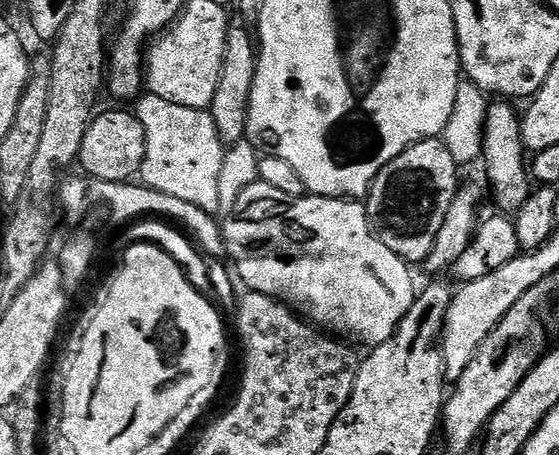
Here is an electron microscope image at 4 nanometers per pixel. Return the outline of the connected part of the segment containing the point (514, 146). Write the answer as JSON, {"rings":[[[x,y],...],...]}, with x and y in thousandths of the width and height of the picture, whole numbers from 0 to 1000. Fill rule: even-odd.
{"rings":[[[886,222],[871,237],[864,286],[864,336],[860,360],[878,409],[878,429],[898,470],[914,477],[939,451],[950,431],[953,396],[946,374],[946,349],[936,319],[936,266],[930,246],[921,246],[912,224]]]}

